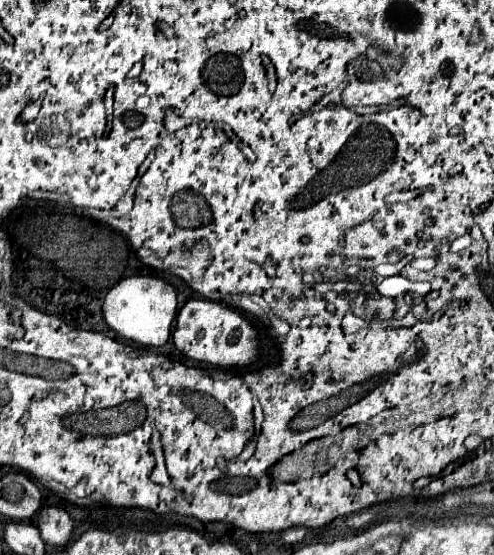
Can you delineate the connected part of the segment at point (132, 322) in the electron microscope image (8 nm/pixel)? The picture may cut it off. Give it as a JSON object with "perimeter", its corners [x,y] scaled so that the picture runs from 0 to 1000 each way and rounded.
{"perimeter":[[[257,499],[237,517],[229,517],[209,550],[209,568],[217,586],[253,611],[265,611],[281,622],[326,625],[346,607],[346,582],[358,568],[358,532],[354,521],[318,499]]]}

